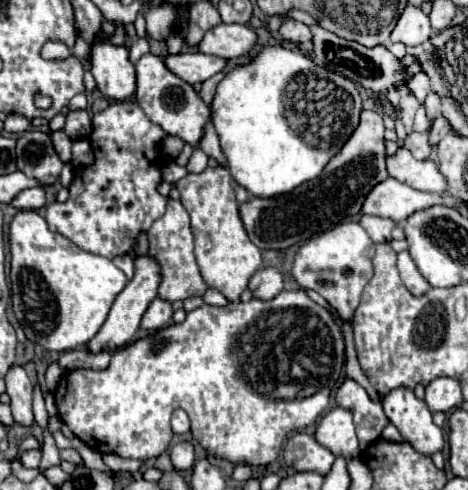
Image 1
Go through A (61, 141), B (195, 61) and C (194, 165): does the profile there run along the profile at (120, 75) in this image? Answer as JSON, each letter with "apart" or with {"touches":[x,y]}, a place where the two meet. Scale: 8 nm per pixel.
{"A":"apart","B":"apart","C":"apart"}

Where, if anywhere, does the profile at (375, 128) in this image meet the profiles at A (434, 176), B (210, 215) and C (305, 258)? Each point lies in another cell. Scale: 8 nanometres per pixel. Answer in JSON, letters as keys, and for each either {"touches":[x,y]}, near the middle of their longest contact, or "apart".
{"A":{"touches":[385,165]},"B":{"touches":[246,232]},"C":{"touches":[321,233]}}

